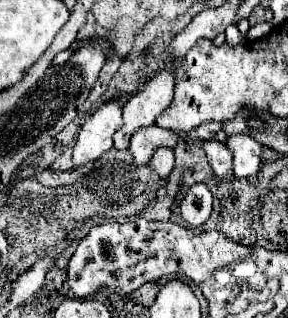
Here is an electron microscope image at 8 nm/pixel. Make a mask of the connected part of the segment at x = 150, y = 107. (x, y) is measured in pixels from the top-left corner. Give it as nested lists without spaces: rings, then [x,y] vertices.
[[[184,57],[172,59],[170,67],[160,69],[152,75],[138,93],[134,93],[124,105],[124,125],[114,133],[114,147],[128,149],[130,137],[136,129],[148,127],[156,121],[156,117],[170,105],[174,85],[176,85],[176,71],[182,69]]]

